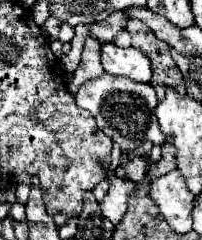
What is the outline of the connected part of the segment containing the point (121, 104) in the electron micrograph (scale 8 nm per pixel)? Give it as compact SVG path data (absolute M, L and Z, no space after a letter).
M103 74L103 78L97 78L95 82L87 82L87 86L83 86L83 90L79 90L79 94L75 96L75 102L89 110L93 114L93 118L97 120L97 126L113 140L121 146L121 166L125 168L131 158L129 158L129 150L137 150L141 148L145 142L151 144L165 144L165 138L159 130L159 124L155 122L155 106L157 106L157 98L155 98L155 90L151 84L143 84L143 82L135 82L129 78L115 78L109 74Z

